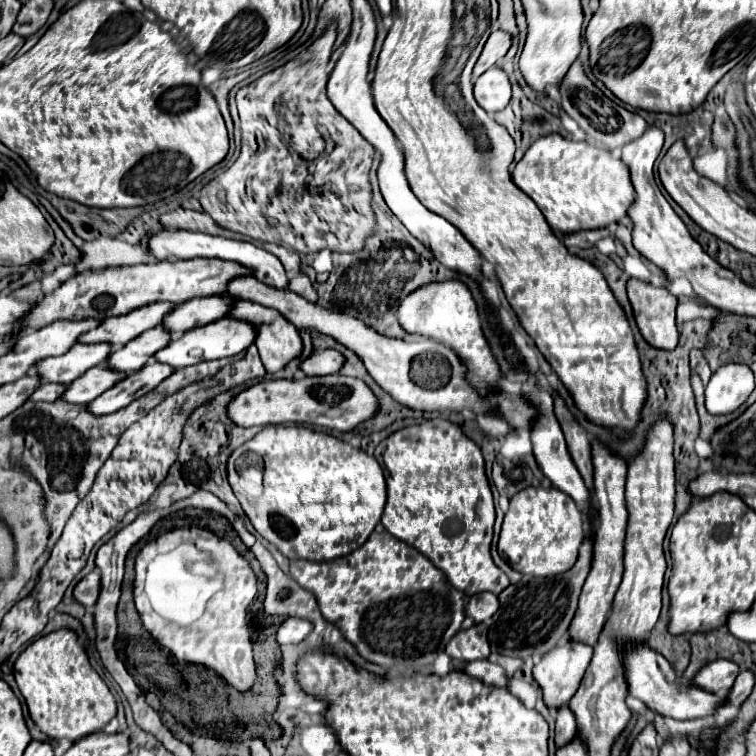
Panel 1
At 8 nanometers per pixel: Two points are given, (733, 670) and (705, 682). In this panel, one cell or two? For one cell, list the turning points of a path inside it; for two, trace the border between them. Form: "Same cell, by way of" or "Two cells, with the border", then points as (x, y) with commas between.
Same cell, by way of (721, 673)

